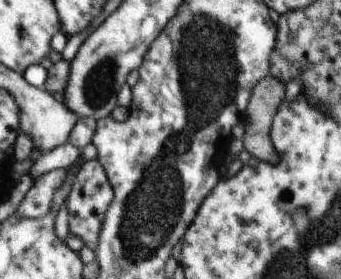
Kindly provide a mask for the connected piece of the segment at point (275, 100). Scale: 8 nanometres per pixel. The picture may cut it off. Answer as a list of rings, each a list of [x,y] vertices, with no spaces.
[[[271,75],[254,86],[251,100],[248,100],[242,141],[244,149],[259,160],[270,163],[276,160],[277,154],[272,145],[270,128],[279,105],[284,101],[285,93],[285,83]]]

